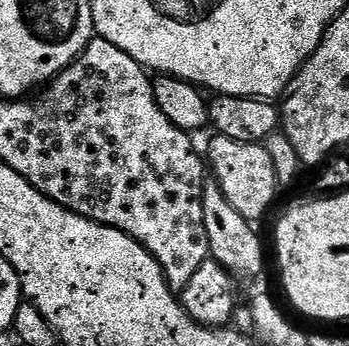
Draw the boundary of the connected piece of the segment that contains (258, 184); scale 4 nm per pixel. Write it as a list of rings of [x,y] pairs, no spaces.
[[[216,134],[214,138],[211,143],[211,163],[209,159],[210,170],[211,167],[215,170],[214,182],[221,185],[221,193],[225,193],[229,205],[233,205],[233,209],[237,209],[241,217],[245,217],[248,221],[256,221],[255,219],[261,218],[270,209],[271,202],[275,199],[275,191],[277,192],[273,161],[269,157],[266,146],[263,143],[233,141],[233,137],[225,137],[221,134]]]

